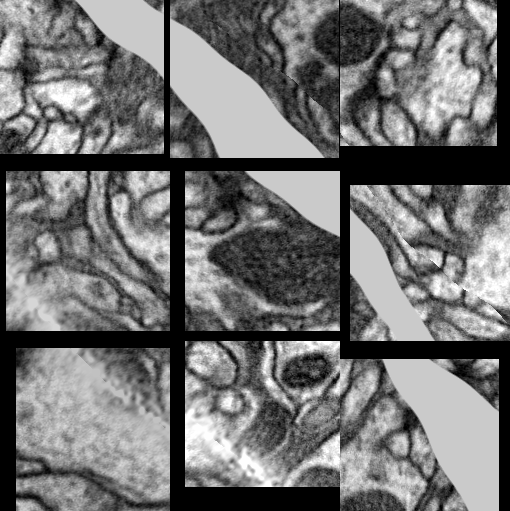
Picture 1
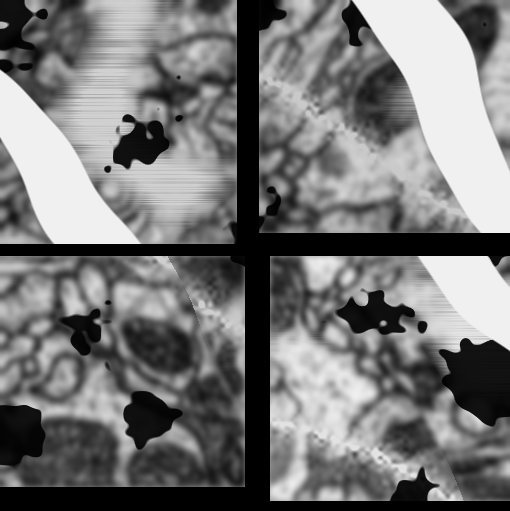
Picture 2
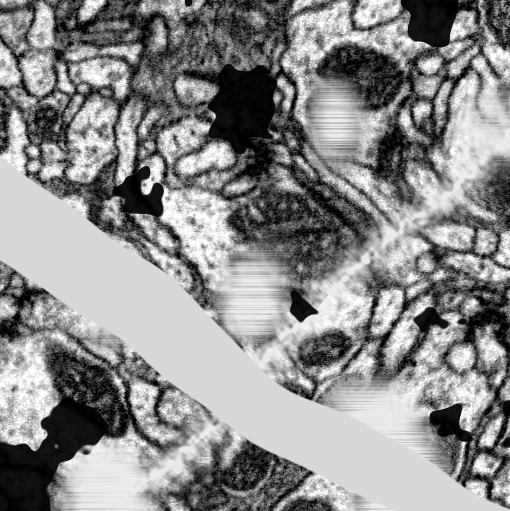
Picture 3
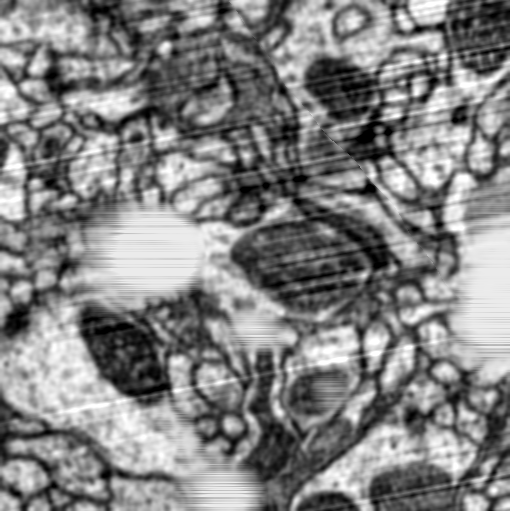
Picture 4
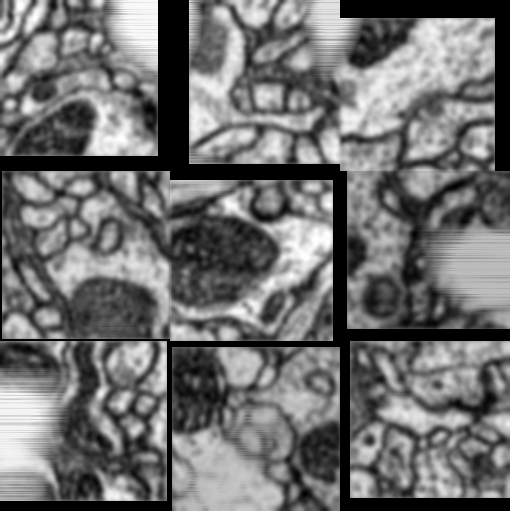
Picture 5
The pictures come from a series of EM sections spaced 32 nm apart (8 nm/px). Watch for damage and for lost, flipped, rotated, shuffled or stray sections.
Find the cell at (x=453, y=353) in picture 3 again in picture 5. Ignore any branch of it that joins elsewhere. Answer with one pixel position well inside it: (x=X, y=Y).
(x=77, y=230)

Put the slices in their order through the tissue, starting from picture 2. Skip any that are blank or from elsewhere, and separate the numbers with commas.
2, 5, 4, 1, 3

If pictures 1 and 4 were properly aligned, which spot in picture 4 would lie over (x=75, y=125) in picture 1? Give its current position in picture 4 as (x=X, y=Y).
(x=113, y=131)

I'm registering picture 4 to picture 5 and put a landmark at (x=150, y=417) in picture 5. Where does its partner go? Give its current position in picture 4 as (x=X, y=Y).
(x=197, y=439)

